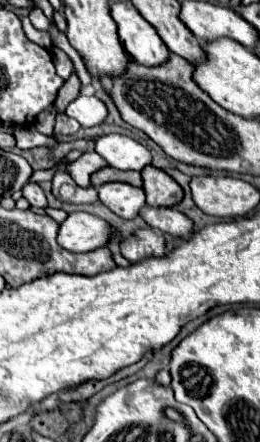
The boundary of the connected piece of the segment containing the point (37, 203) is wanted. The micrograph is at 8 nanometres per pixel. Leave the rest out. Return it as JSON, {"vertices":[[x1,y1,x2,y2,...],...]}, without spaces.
{"vertices":[[27,183,23,187,23,197,31,203,31,207,39,207,39,209,45,209,47,207,47,199,45,199,45,193,39,185,35,183]]}

